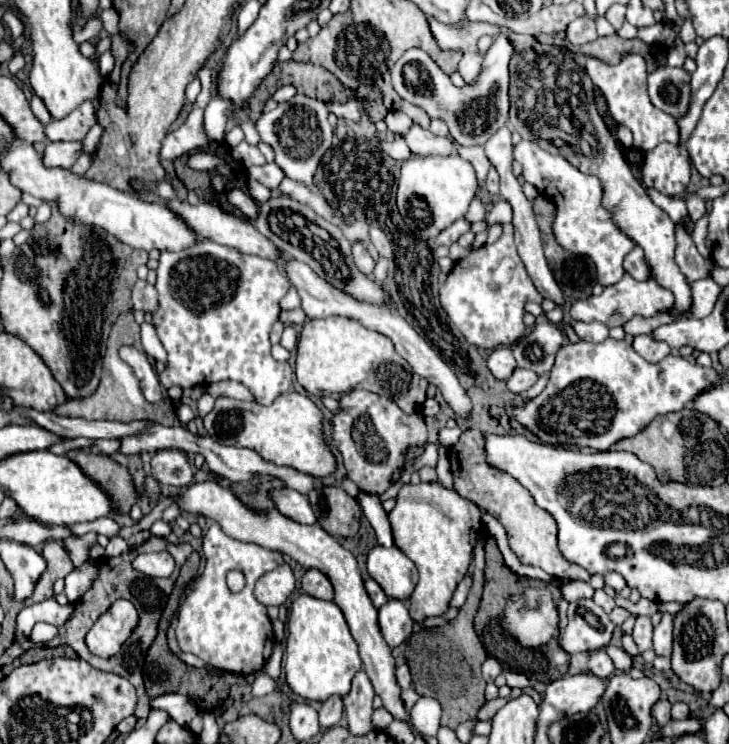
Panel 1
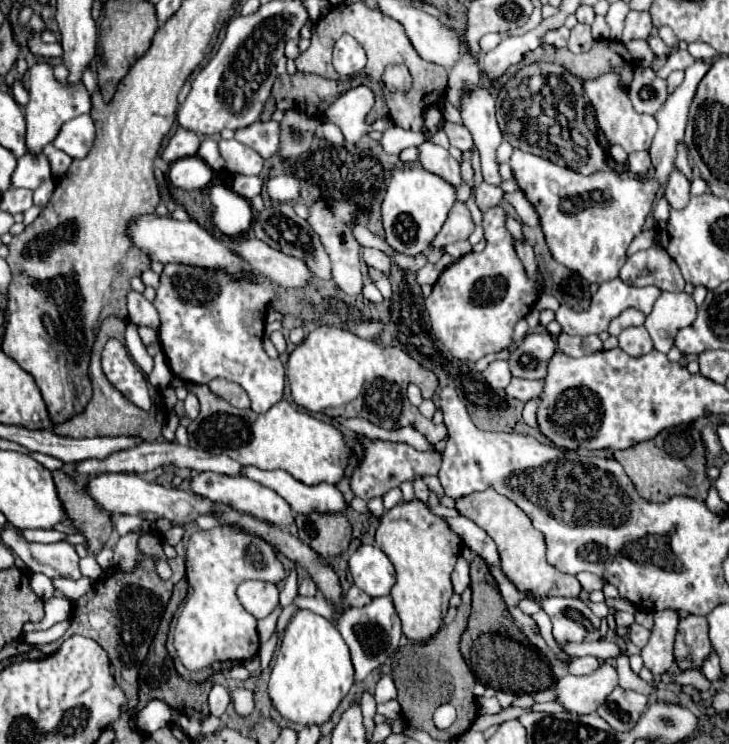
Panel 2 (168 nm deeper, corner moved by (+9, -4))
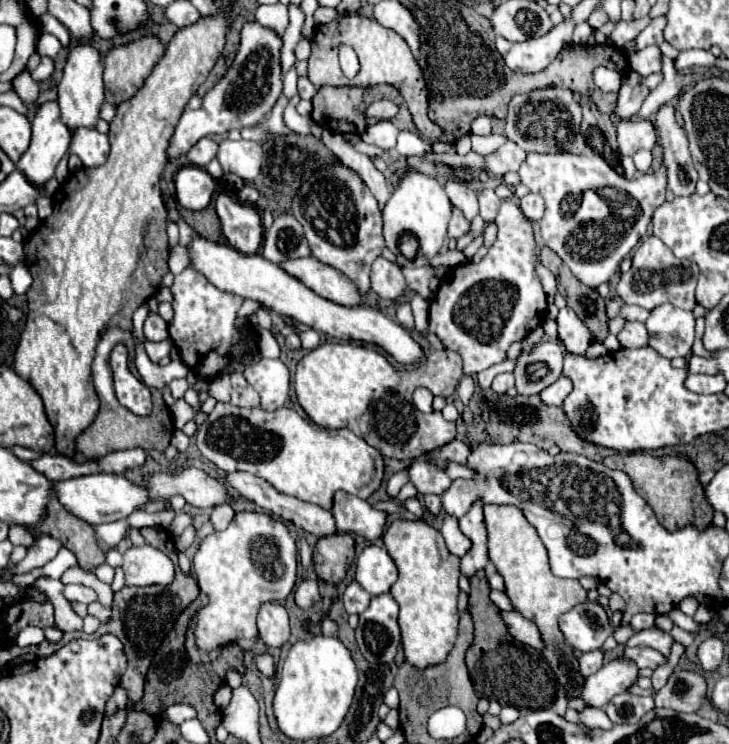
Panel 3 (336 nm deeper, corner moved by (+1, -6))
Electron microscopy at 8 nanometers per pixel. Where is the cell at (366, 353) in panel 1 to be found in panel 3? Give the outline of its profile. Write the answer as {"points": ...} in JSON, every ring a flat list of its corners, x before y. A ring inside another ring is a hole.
{"points":[[325,342,325,344,319,344,315,350,307,352,297,364,295,392,297,392,299,404,315,424,325,428,350,428,357,436,367,440,367,444,377,448,383,456,389,456,395,460,413,460,433,448,441,448,449,444,456,436,455,422,447,422,439,412,423,414,413,406,413,398,411,398,413,390,419,386,425,386,435,396,451,396,461,376,463,376,461,356,451,350,433,350,423,364,415,366,413,370,399,372,391,366,391,362,383,354,379,354,371,346]]}

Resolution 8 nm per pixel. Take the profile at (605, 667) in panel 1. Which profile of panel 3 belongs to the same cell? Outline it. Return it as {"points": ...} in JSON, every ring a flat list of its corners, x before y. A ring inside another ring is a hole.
{"points":[[593,650,593,652,585,652,579,658,579,668,583,676,591,676,593,672,597,672,603,666,603,650]]}

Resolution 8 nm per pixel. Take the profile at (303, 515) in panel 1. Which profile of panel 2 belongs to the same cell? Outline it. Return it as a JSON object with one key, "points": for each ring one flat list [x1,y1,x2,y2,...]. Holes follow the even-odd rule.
{"points":[[201,472,197,476,193,476,189,480,189,486,191,486,191,492,197,494,197,496,203,496,207,500,211,500,213,504,219,504,219,506,229,506,233,510,239,510,239,512,245,512,245,514,251,514,259,520,267,520,267,522,273,522,277,526,283,526,283,528,289,528,293,526,295,518,293,518,293,510,291,506,273,490,245,478,245,476,237,476,237,478,229,478,229,476,223,476,223,474,215,474,215,472]]}

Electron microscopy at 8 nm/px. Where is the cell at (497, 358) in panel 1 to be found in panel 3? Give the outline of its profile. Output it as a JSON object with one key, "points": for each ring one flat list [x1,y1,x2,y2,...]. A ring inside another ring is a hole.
{"points":[[499,374,499,376,495,376,491,388,493,388,495,392,503,394,503,392,507,392,507,390,513,388,513,386,515,386,515,376,513,376,513,374]]}

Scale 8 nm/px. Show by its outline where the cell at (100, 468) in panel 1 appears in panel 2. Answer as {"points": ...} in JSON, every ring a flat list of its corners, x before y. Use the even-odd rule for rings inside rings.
{"points":[[55,470,53,480,61,506,71,520,71,526,79,534,83,534,85,546,91,550,91,554,97,554,111,536,111,514,97,510,97,506,93,506,93,500,81,490,81,484,65,476,63,472]]}

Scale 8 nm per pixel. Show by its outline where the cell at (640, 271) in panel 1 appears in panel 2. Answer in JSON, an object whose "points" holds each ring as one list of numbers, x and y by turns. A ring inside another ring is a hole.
{"points":[[659,244,647,250,639,250,627,258,619,272,619,278,635,288,657,286,665,292,683,292,685,286,677,262]]}

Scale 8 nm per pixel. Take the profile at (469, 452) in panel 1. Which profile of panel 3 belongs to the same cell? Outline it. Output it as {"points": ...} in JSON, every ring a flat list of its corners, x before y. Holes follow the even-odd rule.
{"points":[[485,504,485,526,487,526,487,534,489,534,489,558,505,580,505,592,511,598,513,608,539,626,543,640,547,642,547,660,549,660,559,684,563,686,563,690,569,698,579,696,581,686,583,686,583,676,579,672,577,654,565,644,565,638,559,630,557,620,561,614,569,612,573,606,587,600,585,588,579,584,579,580,567,580,567,578,553,576,553,572,549,568,549,556,545,552,545,546,541,544,537,530,525,520,525,516,519,508]]}

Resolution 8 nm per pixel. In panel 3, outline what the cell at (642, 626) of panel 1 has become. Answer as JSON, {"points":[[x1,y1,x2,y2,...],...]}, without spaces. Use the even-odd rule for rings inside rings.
{"points":[[647,628,647,630,641,630,641,632,635,632,627,646,639,646,639,648,653,648,661,654,669,654,669,648,673,644,673,638,663,632,663,630,657,630,657,628]]}

